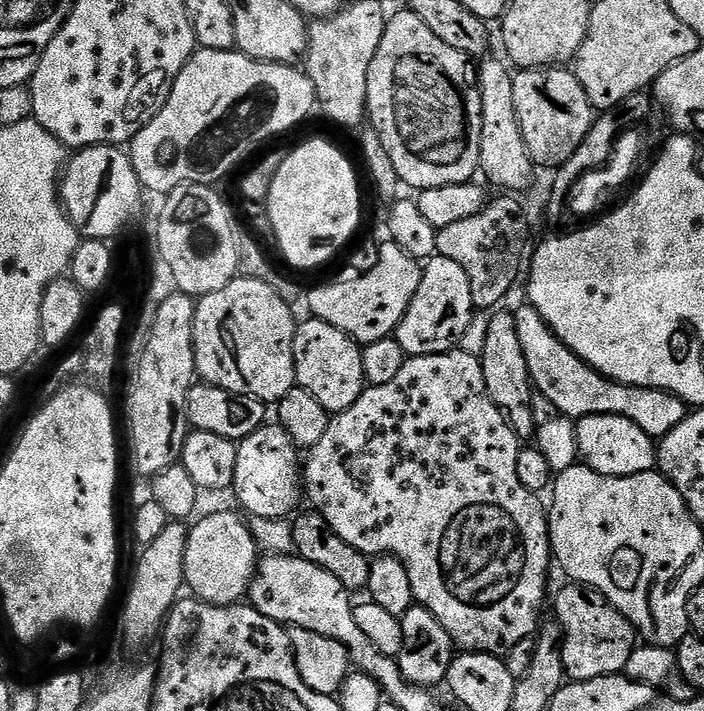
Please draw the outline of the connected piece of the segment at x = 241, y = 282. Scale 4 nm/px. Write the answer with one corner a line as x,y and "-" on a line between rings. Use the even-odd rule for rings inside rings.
237,278
222,290
211,292
196,300
194,314
194,354
196,374
205,384
213,384
222,390
230,390
239,396
253,396
265,405
275,405
292,388
297,387
294,370
294,334
298,323
292,317
293,309
264,280

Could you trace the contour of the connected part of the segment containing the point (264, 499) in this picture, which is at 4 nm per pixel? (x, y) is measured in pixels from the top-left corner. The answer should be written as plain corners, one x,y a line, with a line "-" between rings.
264,424
237,447
233,493
253,517
288,518
302,500
302,468
299,451
279,424

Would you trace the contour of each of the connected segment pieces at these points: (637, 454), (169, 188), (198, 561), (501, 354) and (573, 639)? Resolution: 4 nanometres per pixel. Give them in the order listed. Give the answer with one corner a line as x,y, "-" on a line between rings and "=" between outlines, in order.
594,414
575,421
575,426
580,460
587,464
590,470
607,476
633,476
651,472
657,467
657,441
648,436
646,430
634,426
634,422
630,422
630,418
=
200,48
192,53
192,56
186,62
186,66
178,74
178,78
170,90
170,98
164,103
160,113
130,142
132,165
138,174
141,185
149,193
160,192
159,194
167,194
173,192
175,188
183,184
207,184
212,186
217,183
215,180
220,180
227,172
234,171
259,144
266,143
271,136
280,136
283,132
290,131
295,124
302,123
311,114
312,108
314,112
316,107
316,91
314,90
314,86
310,82
310,78
299,67
291,64
268,64
265,60
250,58
239,50
223,52
222,50
=
216,512
204,517
198,524
203,531
200,542
196,541
190,548
190,582
200,587
199,599
209,604
234,604
239,603
251,588
252,579
256,573
258,563
258,547
253,534
250,532
247,521
232,512
=
496,310
491,313
491,320
489,322
489,329
486,335
486,344
480,354
480,365
482,366
482,378
484,379
484,390
487,392
491,400
496,403
498,410
502,410
502,414
508,420
508,424
512,429
516,431
516,435
520,437
521,441
528,442
536,435
536,429
538,427
538,419
536,420
536,408
532,405
532,396
534,397
534,385
530,378
530,366
526,366
526,354
522,354
522,342
518,338
518,326
516,325
516,317
511,311
500,312
504,310
=
575,582
565,583
565,588
556,596
556,616
564,638
560,649
562,650
562,662
569,681
593,680
603,676
615,676
624,672
626,662
630,662
630,654
638,647
636,629
601,592
595,592
584,584

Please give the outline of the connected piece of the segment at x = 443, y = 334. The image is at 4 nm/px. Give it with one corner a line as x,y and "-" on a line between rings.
437,254
426,261
423,269
422,282
418,282
414,302
410,302
394,333
394,339
408,358
453,351
466,334
474,313
470,278
466,278
466,270
462,270
458,262
450,262
450,258

